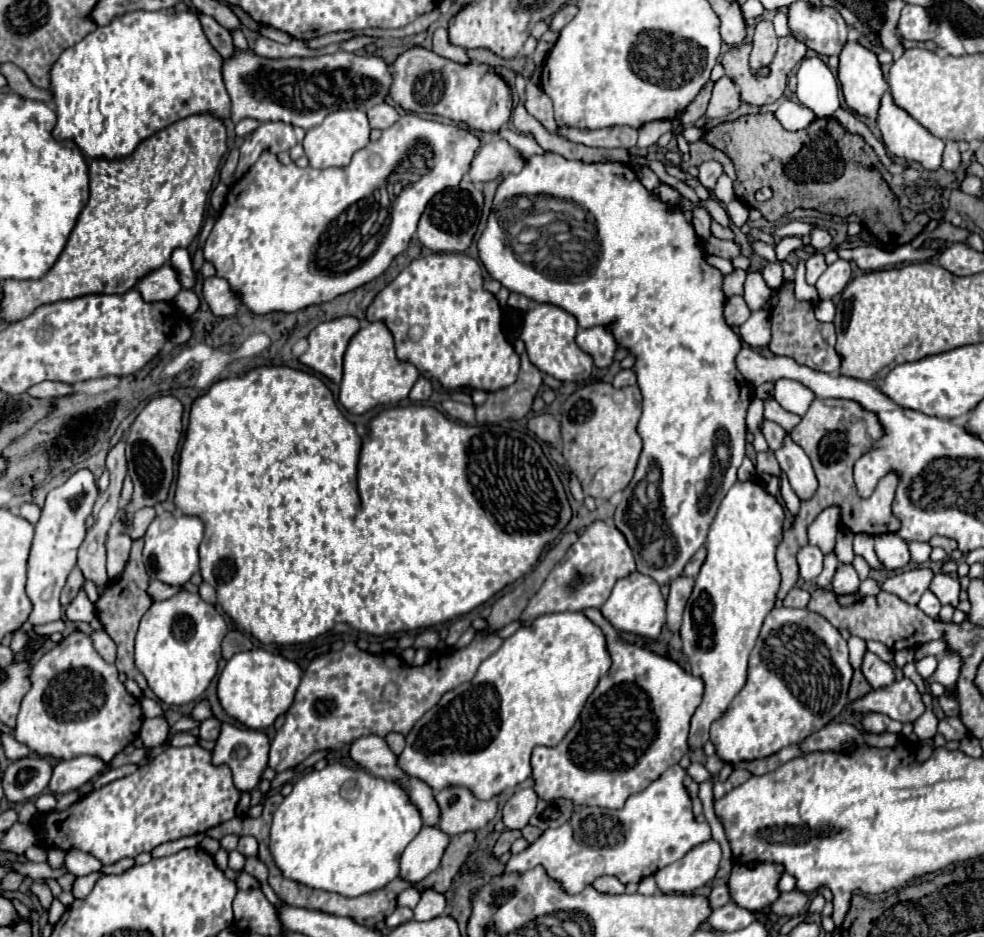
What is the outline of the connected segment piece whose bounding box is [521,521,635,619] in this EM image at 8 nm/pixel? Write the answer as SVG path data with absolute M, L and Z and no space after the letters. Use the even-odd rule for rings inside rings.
M595 521L569 547L561 563L553 567L541 589L533 595L533 599L525 607L521 619L535 619L539 615L557 613L557 611L581 611L587 607L599 609L607 601L613 585L633 571L635 571L633 553L623 533L615 525Z

